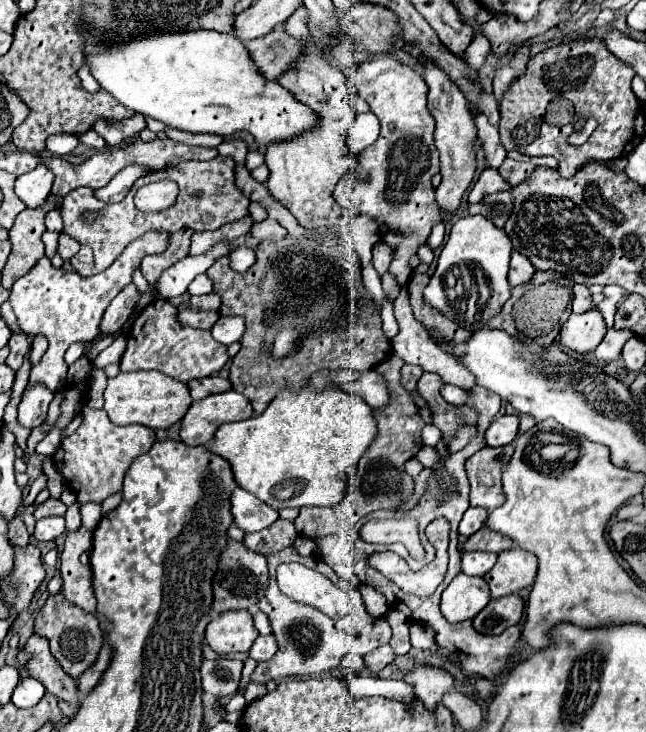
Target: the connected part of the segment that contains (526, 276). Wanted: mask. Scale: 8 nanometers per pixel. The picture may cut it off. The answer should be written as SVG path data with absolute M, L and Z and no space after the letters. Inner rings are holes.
M513 250L511 254L511 266L509 266L509 284L511 288L525 284L527 280L531 280L531 276L535 274L533 264L529 264L529 260L525 256L521 256L521 252Z

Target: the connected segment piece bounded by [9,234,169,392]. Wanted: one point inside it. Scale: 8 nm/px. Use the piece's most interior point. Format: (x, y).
(65, 308)

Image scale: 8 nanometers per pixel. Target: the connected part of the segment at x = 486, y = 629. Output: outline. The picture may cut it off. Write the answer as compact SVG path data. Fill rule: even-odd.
M517 594L489 600L489 604L473 618L473 628L479 634L501 634L509 626L519 624L523 616L523 600Z

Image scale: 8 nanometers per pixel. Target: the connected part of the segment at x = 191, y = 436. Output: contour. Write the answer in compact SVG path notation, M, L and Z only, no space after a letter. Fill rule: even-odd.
M235 390L207 396L193 402L181 420L181 440L189 446L207 446L223 422L237 422L253 416L251 402Z

